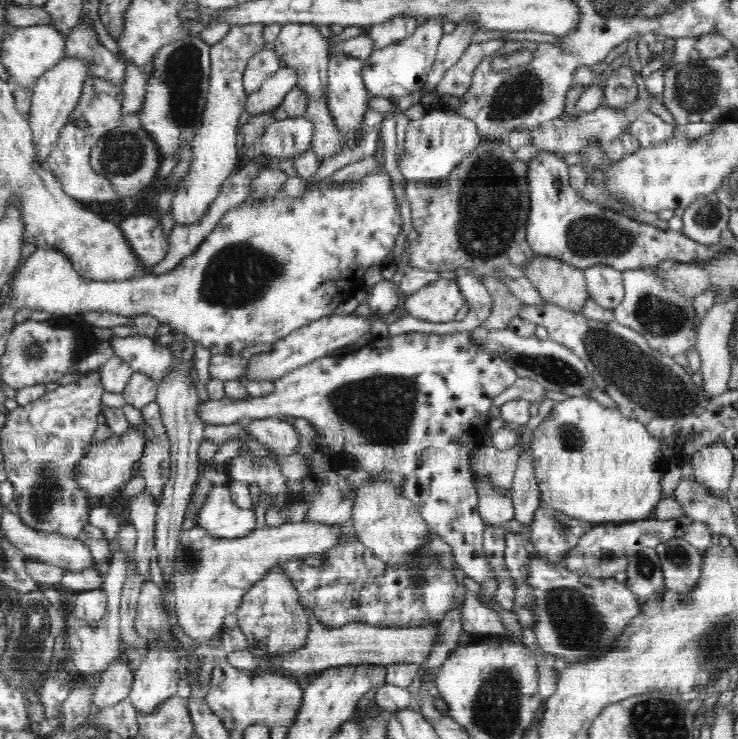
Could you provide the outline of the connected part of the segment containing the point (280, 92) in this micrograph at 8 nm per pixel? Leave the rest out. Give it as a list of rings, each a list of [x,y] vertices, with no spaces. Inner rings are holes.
[[[282,67],[272,73],[266,82],[248,95],[245,110],[252,115],[259,115],[279,107],[286,96],[297,86],[297,72],[293,68]]]

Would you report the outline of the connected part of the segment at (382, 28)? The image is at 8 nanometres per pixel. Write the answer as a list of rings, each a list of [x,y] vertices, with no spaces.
[[[396,16],[392,20],[386,20],[384,24],[371,26],[367,33],[374,43],[374,49],[379,49],[412,36],[420,24],[421,22],[412,16]]]

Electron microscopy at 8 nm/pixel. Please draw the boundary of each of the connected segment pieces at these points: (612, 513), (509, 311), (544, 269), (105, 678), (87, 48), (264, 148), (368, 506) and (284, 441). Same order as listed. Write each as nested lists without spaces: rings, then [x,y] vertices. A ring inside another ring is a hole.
[[[587,396],[569,397],[563,402],[554,404],[552,411],[548,414],[548,418],[536,428],[534,436],[530,441],[530,451],[533,456],[534,470],[538,481],[538,489],[540,489],[541,501],[557,512],[564,513],[572,518],[597,524],[618,523],[620,520],[622,520],[622,522],[629,522],[650,518],[656,504],[661,500],[660,478],[662,478],[663,470],[658,469],[657,466],[658,459],[662,457],[660,452],[660,439],[650,434],[638,420],[624,417],[617,409],[605,408],[603,404],[590,400]]]
[[[477,276],[486,286],[492,298],[493,308],[490,316],[483,322],[488,330],[504,330],[511,320],[518,317],[523,303],[514,297],[508,286],[493,276]]]
[[[535,255],[525,264],[525,276],[547,303],[558,305],[562,309],[574,311],[574,313],[582,313],[581,308],[589,298],[583,269],[551,256]]]
[[[114,661],[94,681],[92,699],[95,709],[106,709],[129,696],[135,673],[129,664]]]
[[[83,14],[80,23],[65,38],[65,56],[68,58],[77,58],[87,62],[89,74],[110,81],[112,85],[122,89],[124,85],[124,70],[126,66],[119,59],[118,55],[108,51],[98,38],[98,33],[94,31],[94,26],[90,20]]]
[[[304,116],[276,119],[265,128],[256,147],[269,158],[292,161],[311,148],[313,130],[312,122]]]
[[[374,480],[357,488],[357,498],[350,518],[359,541],[390,566],[402,566],[414,552],[430,540],[430,527],[412,505],[389,482]]]
[[[283,418],[253,420],[245,432],[275,454],[290,456],[298,453],[299,431]]]

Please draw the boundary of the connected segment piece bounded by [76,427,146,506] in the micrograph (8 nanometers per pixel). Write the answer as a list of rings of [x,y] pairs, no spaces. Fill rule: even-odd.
[[[133,427],[122,436],[113,435],[112,438],[91,443],[86,456],[76,466],[76,482],[81,491],[89,497],[92,506],[105,495],[112,494],[127,484],[137,472],[136,464],[143,455],[145,446],[144,432]]]

